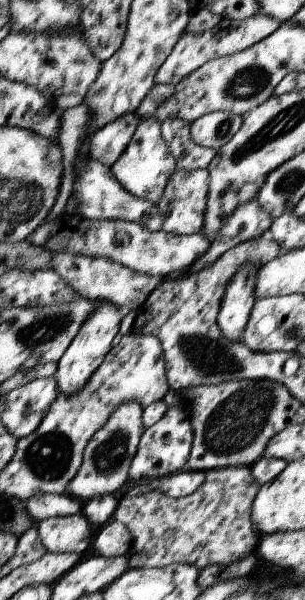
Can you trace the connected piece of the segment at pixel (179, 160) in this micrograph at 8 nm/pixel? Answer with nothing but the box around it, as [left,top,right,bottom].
[161,117,217,172]

